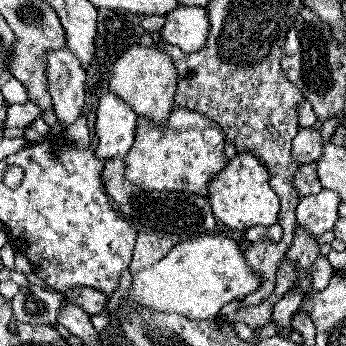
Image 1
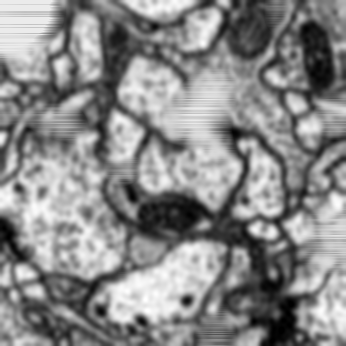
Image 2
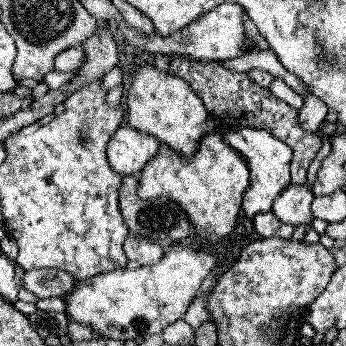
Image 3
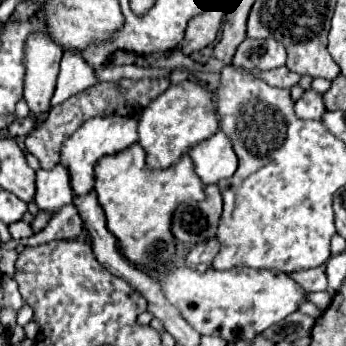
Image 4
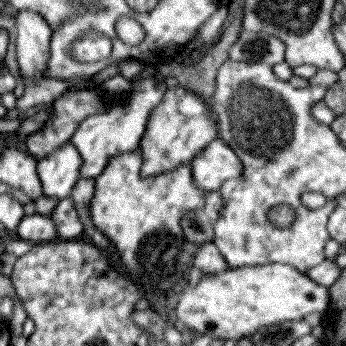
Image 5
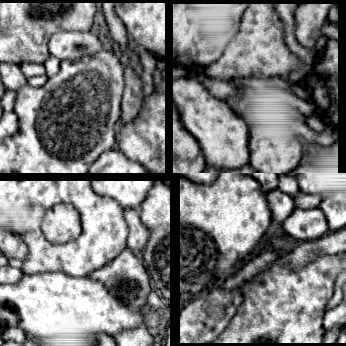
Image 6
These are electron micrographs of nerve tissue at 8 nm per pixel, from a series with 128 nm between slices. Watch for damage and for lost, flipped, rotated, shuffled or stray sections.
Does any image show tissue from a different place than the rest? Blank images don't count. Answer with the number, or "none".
none

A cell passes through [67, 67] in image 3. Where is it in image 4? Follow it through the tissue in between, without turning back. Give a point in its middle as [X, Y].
[255, 54]

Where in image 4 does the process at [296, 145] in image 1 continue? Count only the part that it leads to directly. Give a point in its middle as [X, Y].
[42, 57]

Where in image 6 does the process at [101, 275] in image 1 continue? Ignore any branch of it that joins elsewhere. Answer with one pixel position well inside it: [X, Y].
[62, 128]

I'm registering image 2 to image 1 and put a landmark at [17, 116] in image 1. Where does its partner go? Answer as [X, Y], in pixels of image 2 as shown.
[17, 116]

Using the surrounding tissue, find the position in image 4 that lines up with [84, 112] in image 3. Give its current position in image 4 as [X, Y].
[261, 112]

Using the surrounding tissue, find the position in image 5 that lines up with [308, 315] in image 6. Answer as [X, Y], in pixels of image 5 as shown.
[44, 319]

